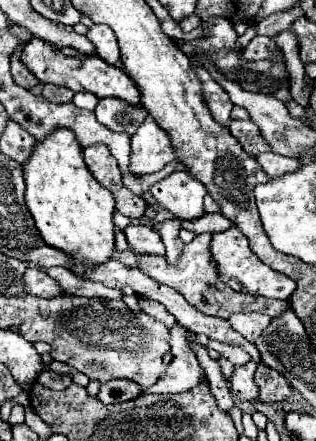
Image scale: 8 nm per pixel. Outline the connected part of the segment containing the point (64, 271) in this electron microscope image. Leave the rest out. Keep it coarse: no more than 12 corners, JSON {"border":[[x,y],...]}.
{"border":[[62,266],[48,268],[46,274],[58,280],[72,296],[98,296],[122,300],[120,290],[82,280]]}

